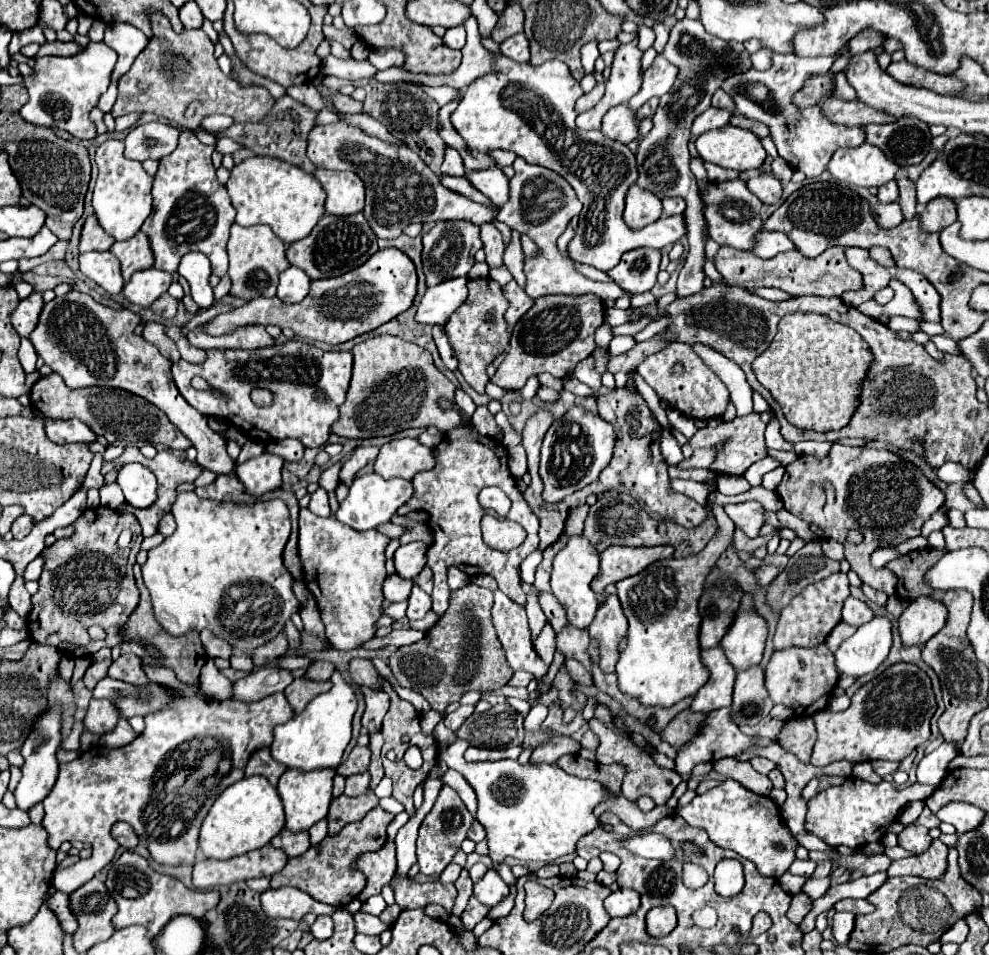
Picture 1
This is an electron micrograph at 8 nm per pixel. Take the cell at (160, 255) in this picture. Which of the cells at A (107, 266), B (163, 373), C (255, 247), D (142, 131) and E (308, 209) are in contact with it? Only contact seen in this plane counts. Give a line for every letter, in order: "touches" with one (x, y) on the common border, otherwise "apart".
A: apart
B: apart
C: touches (226, 248)
D: touches (173, 149)
E: touches (231, 203)

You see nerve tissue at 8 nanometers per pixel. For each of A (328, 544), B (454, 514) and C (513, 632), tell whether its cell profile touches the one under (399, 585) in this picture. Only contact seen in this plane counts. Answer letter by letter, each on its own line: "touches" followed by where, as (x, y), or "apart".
A: touches (381, 588)
B: apart
C: apart

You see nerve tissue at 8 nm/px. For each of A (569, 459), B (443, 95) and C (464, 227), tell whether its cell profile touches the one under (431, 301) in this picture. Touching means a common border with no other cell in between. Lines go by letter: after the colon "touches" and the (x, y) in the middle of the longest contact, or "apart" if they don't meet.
A: apart
B: apart
C: touches (447, 279)

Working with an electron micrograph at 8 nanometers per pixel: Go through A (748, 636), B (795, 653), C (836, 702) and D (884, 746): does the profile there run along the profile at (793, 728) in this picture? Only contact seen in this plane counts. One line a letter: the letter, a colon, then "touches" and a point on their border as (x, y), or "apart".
A: apart
B: touches (802, 716)
C: apart
D: touches (815, 739)

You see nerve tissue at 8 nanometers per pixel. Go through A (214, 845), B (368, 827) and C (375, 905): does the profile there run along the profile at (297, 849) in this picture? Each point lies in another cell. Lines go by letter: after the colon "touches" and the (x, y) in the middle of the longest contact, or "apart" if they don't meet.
A: touches (276, 834)
B: touches (299, 854)
C: apart

